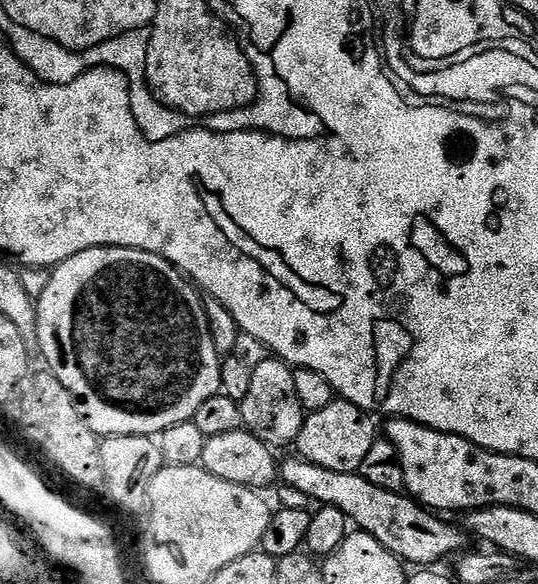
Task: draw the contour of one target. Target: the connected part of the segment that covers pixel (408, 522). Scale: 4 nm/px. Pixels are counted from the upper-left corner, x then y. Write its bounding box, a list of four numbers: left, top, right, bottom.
[282,458,468,566]

